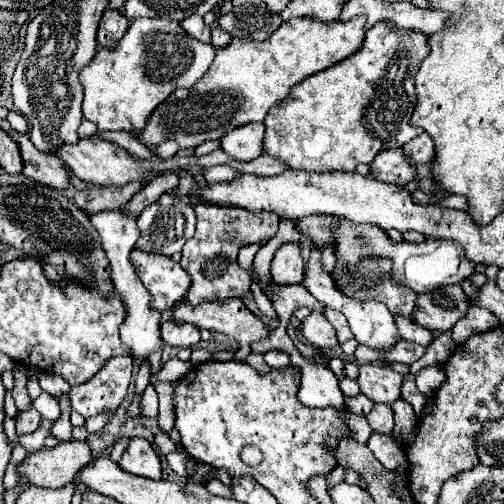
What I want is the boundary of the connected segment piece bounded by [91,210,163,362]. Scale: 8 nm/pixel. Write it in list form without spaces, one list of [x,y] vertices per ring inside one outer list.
[[[105,210],[101,214],[91,216],[93,226],[97,228],[101,236],[101,246],[107,252],[107,258],[111,262],[111,278],[115,284],[115,290],[121,296],[121,302],[125,306],[125,320],[121,324],[121,340],[131,348],[133,360],[147,362],[151,354],[163,352],[163,340],[161,340],[161,312],[151,308],[151,294],[149,290],[141,284],[133,264],[131,264],[131,250],[135,248],[135,242],[139,238],[139,230],[135,226],[133,216],[125,216],[123,210]]]

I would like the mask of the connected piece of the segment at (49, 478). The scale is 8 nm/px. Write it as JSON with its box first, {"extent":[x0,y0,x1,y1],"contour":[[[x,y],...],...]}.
{"extent":[17,442,91,488],"contour":[[[61,442],[55,448],[39,448],[35,452],[27,452],[25,460],[17,464],[17,474],[21,480],[27,480],[31,486],[41,488],[61,488],[73,480],[79,468],[83,468],[91,460],[91,450],[85,442]]]}

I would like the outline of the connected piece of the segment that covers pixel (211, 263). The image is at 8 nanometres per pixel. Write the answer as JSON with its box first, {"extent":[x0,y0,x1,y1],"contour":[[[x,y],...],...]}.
{"extent":[181,202,279,306],"contour":[[[199,202],[195,208],[197,230],[183,246],[181,268],[191,276],[191,286],[185,294],[185,302],[197,306],[201,302],[215,302],[225,298],[243,298],[249,292],[249,272],[237,264],[237,252],[245,244],[267,242],[277,232],[279,216],[273,212],[249,212],[235,206],[219,206]]]}

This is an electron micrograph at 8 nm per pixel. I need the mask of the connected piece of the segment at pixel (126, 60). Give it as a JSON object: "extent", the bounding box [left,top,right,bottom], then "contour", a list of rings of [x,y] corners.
{"extent":[79,18,215,130],"contour":[[[137,18],[117,46],[101,48],[93,62],[81,70],[79,82],[85,90],[83,116],[95,122],[99,130],[141,130],[151,110],[175,88],[197,84],[213,58],[215,48],[193,40],[179,22],[165,18]]]}

